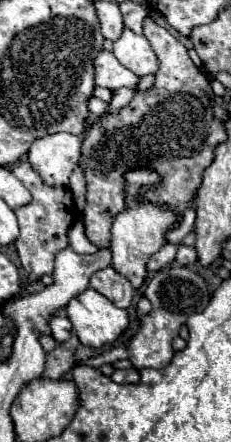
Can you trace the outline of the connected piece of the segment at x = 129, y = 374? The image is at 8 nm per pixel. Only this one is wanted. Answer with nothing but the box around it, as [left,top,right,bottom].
[110,369,140,385]

